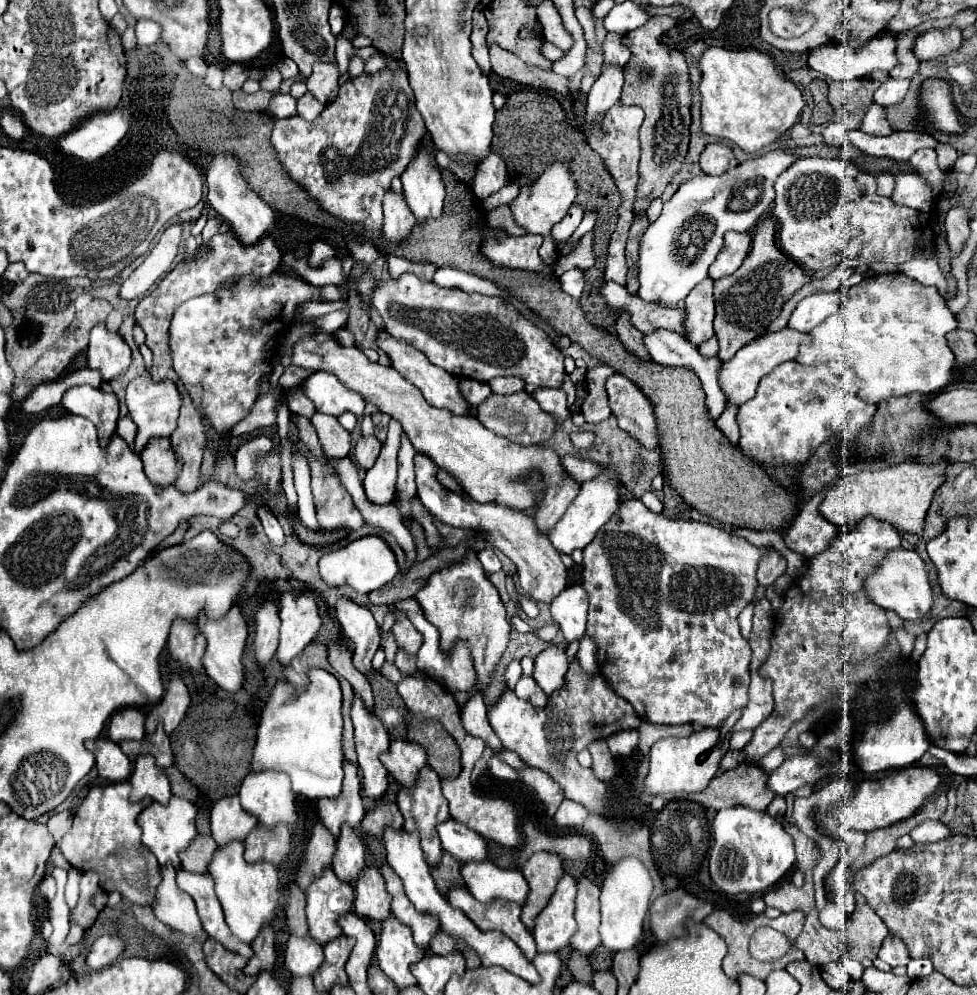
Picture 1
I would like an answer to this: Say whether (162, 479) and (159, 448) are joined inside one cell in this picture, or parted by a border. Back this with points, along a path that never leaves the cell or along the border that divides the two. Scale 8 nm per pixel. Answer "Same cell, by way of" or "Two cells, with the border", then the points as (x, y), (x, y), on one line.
Same cell, by way of (164, 478)

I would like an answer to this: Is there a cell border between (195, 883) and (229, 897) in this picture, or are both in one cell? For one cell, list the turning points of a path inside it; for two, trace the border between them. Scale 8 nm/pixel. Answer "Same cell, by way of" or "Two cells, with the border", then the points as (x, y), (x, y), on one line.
Two cells, with the border (209, 873), (213, 877), (214, 889), (219, 897), (225, 922), (229, 930), (235, 938), (238, 938), (238, 941), (251, 945)

